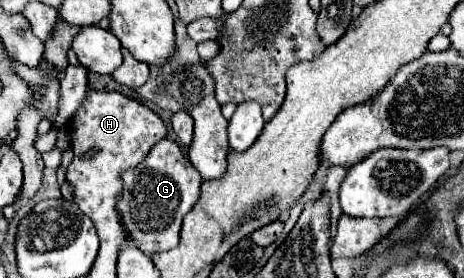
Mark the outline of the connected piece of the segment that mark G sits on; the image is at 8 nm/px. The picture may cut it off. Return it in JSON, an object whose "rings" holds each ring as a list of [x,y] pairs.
{"rings":[[[163,138],[151,148],[151,154],[147,154],[143,162],[125,170],[121,180],[123,190],[117,200],[117,212],[131,242],[147,256],[175,248],[179,244],[183,216],[195,206],[201,186],[199,172],[185,158],[179,144]]]}

